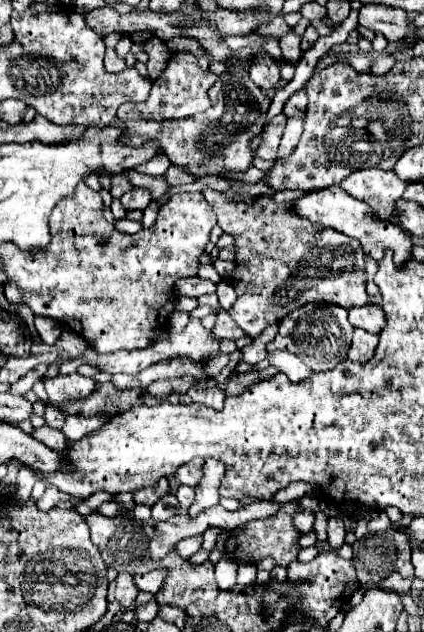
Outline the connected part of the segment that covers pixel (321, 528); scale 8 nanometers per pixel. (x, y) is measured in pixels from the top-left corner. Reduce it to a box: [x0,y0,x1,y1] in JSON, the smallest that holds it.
[314,511,328,541]

